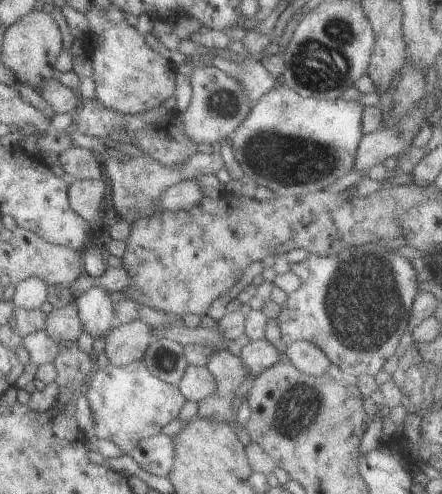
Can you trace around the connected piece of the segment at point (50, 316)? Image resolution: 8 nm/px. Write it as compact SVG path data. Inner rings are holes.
M69 301L61 308L52 308L46 314L43 331L56 343L59 341L76 341L81 330L74 301Z

